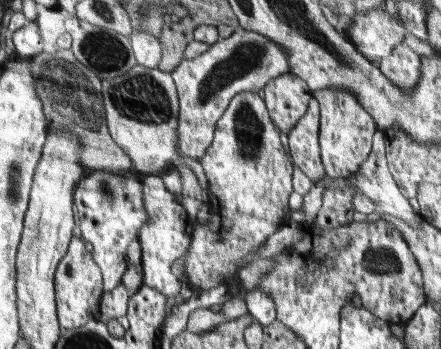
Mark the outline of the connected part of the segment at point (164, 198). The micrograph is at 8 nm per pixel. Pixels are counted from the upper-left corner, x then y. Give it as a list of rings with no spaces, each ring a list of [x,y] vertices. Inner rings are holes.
[[[142,175],[142,185],[146,197],[145,209],[149,214],[149,221],[138,234],[138,242],[141,244],[143,283],[142,286],[151,287],[167,297],[176,296],[177,277],[167,277],[169,267],[177,257],[186,253],[193,241],[194,225],[190,217],[187,217],[185,209],[175,201],[175,195],[169,193],[161,176]]]

